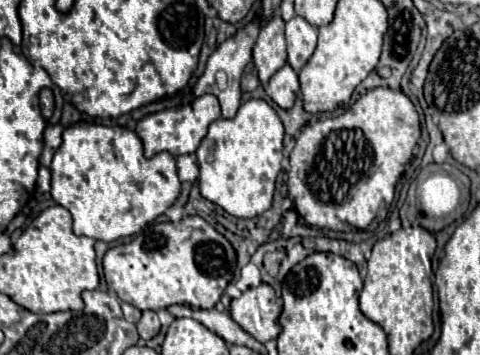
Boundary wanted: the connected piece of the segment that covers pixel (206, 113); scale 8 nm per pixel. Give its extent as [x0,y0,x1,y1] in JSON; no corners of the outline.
[136,95,220,157]

